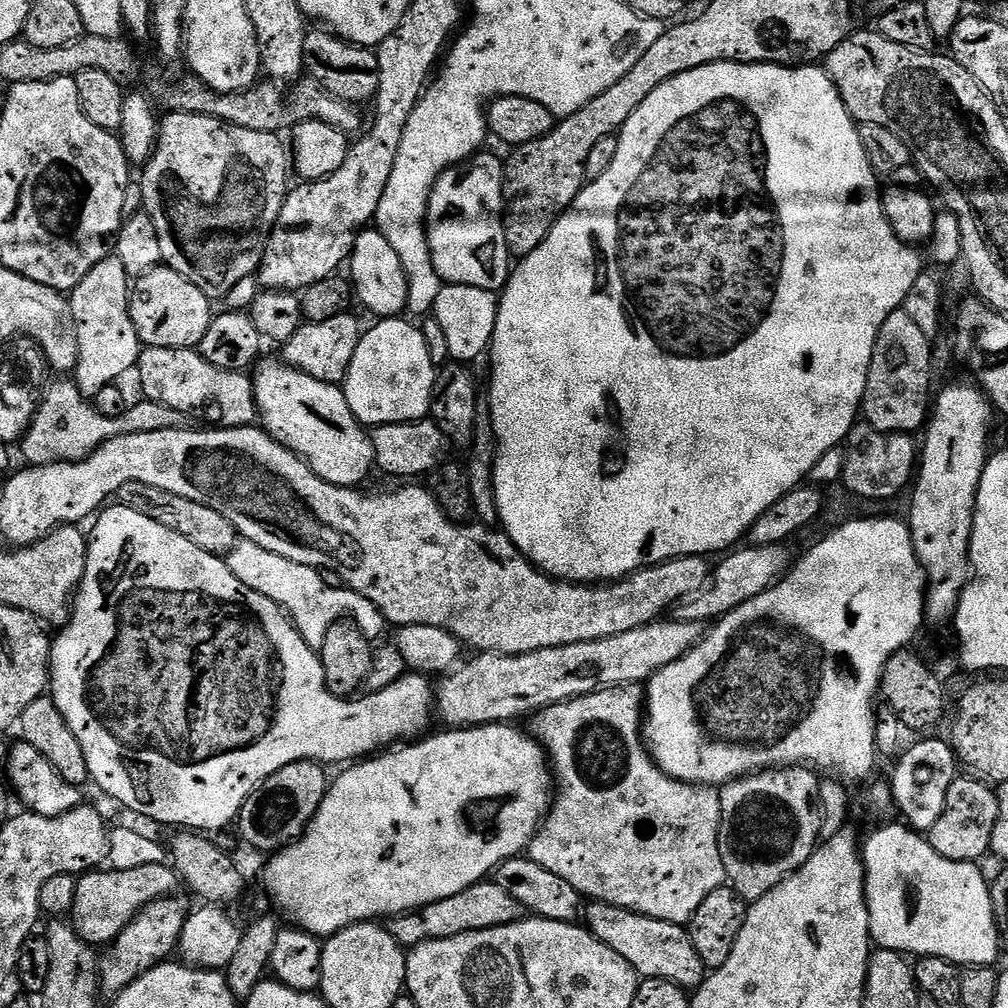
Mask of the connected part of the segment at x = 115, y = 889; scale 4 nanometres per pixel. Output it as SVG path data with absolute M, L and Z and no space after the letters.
M167 863L147 864L134 870L93 870L76 880L70 925L84 941L93 946L111 945L130 926L133 918L150 902L167 900L178 885L178 877Z

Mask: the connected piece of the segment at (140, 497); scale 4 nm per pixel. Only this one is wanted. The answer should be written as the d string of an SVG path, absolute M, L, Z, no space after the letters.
M126 482L126 486L122 486L122 490L116 492L115 499L130 510L138 510L138 514L146 514L146 518L154 518L154 522L162 522L162 526L182 534L182 538L190 538L194 546L215 556L223 557L238 543L235 526L226 522L226 518L222 518L218 510L210 510L210 506L202 506L202 502L190 502L190 498L170 494L166 490L158 490L142 482Z

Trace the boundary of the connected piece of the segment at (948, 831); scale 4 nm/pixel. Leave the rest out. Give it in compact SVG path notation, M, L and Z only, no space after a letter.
M964 774L950 786L950 794L946 794L946 810L942 810L942 818L938 818L938 822L934 822L934 826L926 833L926 839L931 848L938 850L938 854L942 854L942 858L950 858L954 862L980 862L983 861L984 855L986 857L989 855L994 826L997 822L997 793L983 779Z

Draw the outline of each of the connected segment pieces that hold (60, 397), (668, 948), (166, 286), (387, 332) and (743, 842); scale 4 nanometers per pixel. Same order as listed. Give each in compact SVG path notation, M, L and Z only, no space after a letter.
M71 379L57 380L60 381L50 385L48 393L41 400L39 397L32 414L32 423L28 425L18 444L29 465L78 462L94 454L94 450L98 450L115 436L150 434L154 430L189 427L189 413L170 410L170 406L162 406L162 402L150 402L143 398L137 399L137 404L135 401L125 408L120 416L103 416L95 403L84 399L79 393L78 386Z
M592 902L586 908L586 927L603 944L610 946L614 954L622 954L626 962L636 971L637 977L645 980L665 980L685 990L695 990L704 983L706 969L694 942L683 924L666 922L658 918L643 916L618 906Z
M161 266L150 270L146 274L135 277L131 285L131 300L129 302L130 318L133 319L134 329L140 339L141 345L153 348L162 346L163 348L196 348L202 342L206 330L210 326L214 315L213 301L209 300L194 282L182 278L173 268Z
M387 317L361 335L343 384L347 404L367 427L425 419L431 413L437 367L430 358L425 336L403 317Z
M807 766L777 768L742 776L719 789L722 818L718 846L722 854L722 866L728 875L727 883L742 899L751 902L770 894L770 890L795 874L821 843L826 808L822 803L822 783L816 776L819 775Z

